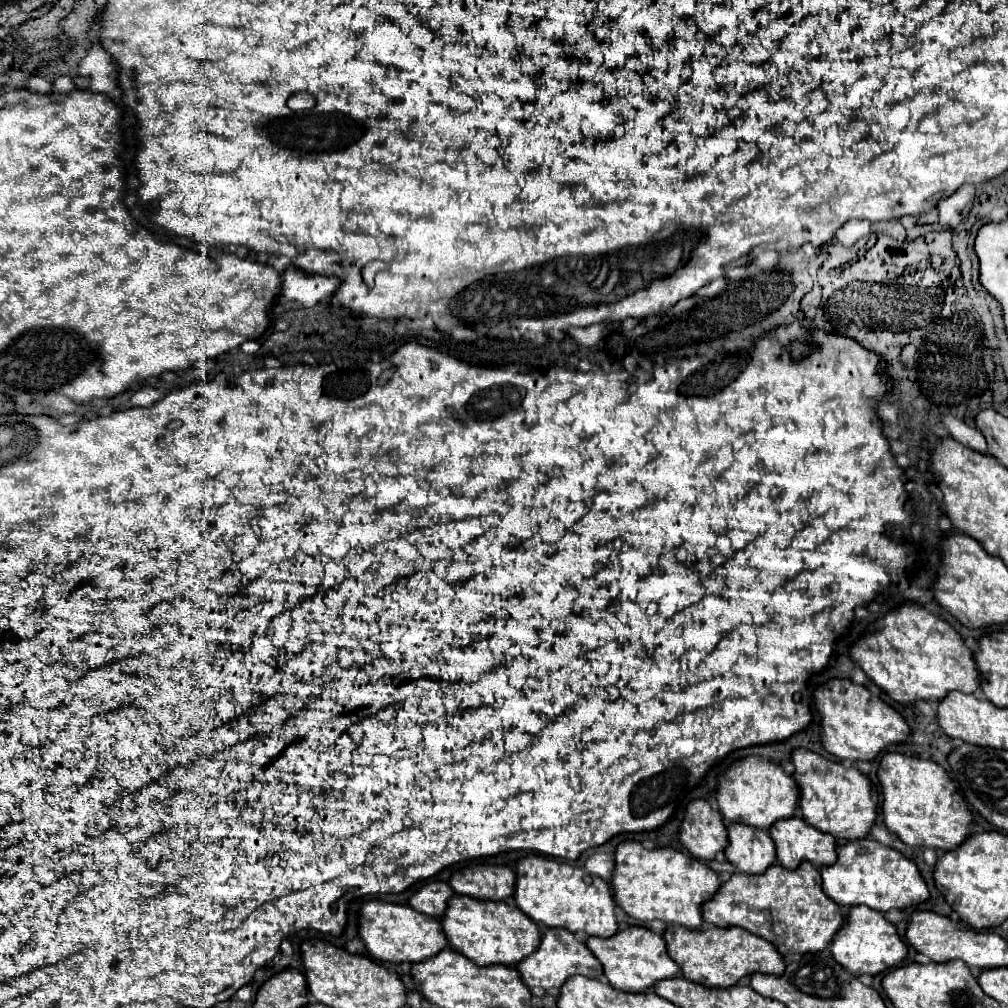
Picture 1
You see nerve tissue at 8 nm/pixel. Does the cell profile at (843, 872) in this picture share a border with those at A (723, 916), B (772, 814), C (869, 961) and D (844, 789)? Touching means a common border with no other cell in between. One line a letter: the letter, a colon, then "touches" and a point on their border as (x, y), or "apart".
A: touches (827, 894)
B: apart
C: touches (866, 905)
D: touches (856, 839)

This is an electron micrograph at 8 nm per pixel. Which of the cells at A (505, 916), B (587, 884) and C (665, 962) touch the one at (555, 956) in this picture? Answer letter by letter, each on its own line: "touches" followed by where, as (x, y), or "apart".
A: touches (534, 951)
B: touches (560, 927)
C: touches (597, 959)

